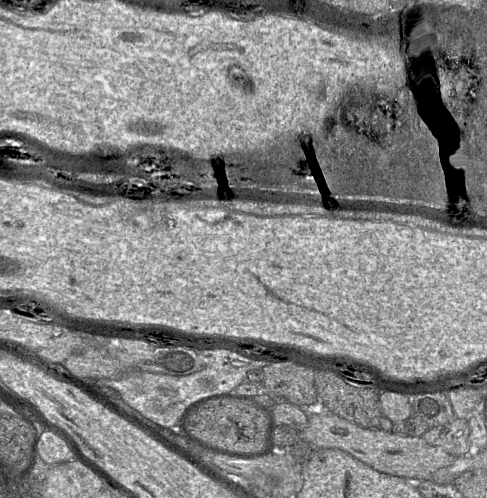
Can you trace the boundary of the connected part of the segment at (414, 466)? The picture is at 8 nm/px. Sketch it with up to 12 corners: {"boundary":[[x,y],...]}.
{"boundary":[[320,407],[299,439],[388,475],[431,480],[456,458],[423,437],[366,429]]}

